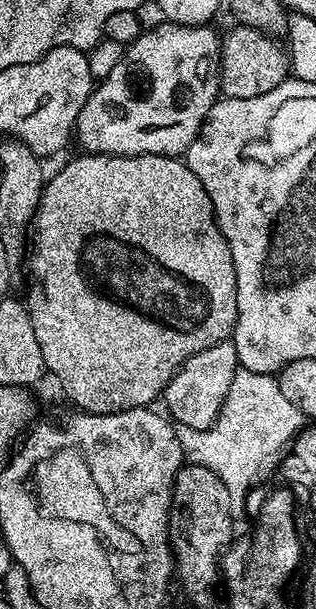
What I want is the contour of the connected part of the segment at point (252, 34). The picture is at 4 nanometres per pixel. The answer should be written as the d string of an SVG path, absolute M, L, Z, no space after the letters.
M236 23L221 40L219 49L219 87L226 98L257 98L257 94L269 94L281 82L289 79L291 70L291 57L284 45L274 36L267 36L261 30L250 28L241 23Z

